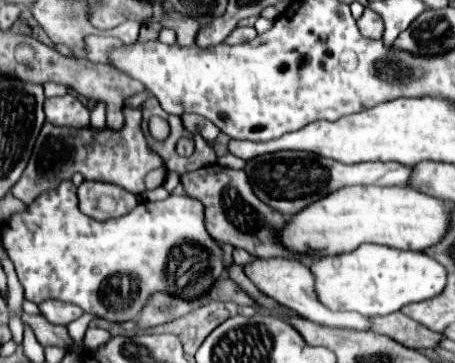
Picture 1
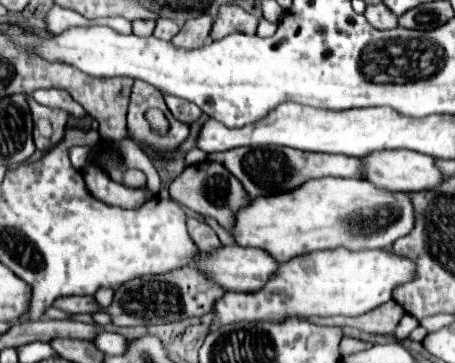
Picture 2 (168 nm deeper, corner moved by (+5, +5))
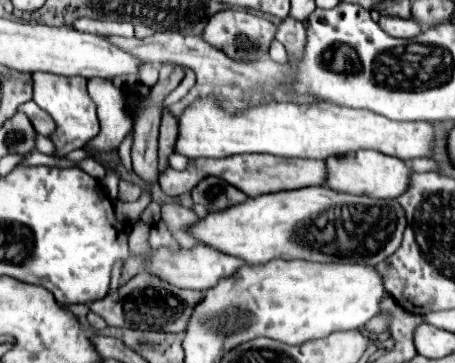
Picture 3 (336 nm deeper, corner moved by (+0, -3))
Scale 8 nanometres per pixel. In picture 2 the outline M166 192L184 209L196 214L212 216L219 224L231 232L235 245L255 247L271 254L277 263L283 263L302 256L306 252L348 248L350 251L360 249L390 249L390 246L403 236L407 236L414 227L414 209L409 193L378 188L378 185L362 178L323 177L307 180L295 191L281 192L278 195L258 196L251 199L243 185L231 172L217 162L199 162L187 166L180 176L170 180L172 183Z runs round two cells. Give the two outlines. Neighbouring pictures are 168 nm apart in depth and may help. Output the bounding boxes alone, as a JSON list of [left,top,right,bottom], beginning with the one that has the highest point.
[[166,160,252,231],[231,177,414,263]]

